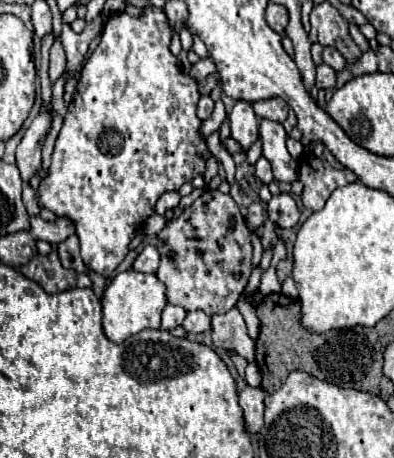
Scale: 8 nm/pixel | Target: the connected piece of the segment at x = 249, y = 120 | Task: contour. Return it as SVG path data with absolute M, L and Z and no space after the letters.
M237 100L237 104L233 106L233 110L229 114L229 122L231 122L231 136L245 150L249 150L251 144L259 136L259 118L255 116L251 102Z

